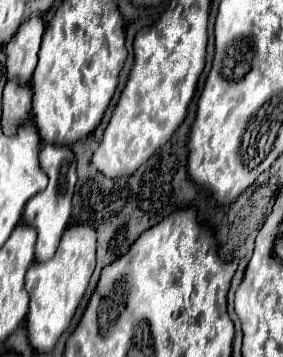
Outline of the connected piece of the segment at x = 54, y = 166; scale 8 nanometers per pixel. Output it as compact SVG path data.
M44 143L40 149L40 167L48 175L48 185L42 193L32 197L24 209L22 223L32 225L38 231L38 241L36 241L36 261L50 261L58 249L62 231L68 225L70 211L72 211L72 195L74 195L74 185L76 185L76 159L66 145L58 143Z

